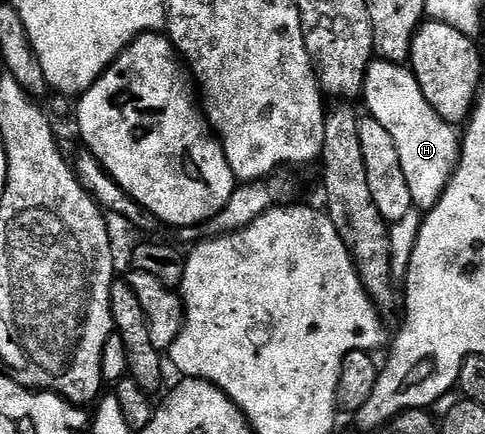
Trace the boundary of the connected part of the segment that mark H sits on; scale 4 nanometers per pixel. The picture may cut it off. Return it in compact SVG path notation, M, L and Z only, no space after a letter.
M375 59L366 71L366 80L362 83L361 99L366 100L365 111L396 142L396 154L400 158L402 182L410 194L411 205L415 209L429 210L440 202L442 191L448 186L450 177L458 167L460 136L455 125L442 120L424 98L420 82L409 67L391 64L388 60Z

